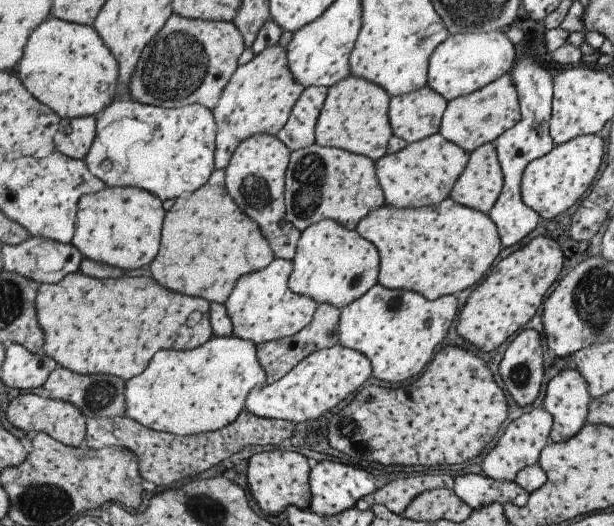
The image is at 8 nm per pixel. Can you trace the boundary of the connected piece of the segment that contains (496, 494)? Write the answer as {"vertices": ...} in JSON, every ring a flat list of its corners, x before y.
{"vertices":[[466,474,454,480,455,494,472,509,501,503,516,504,524,507,527,504,528,493,515,481,500,481,481,474]]}

